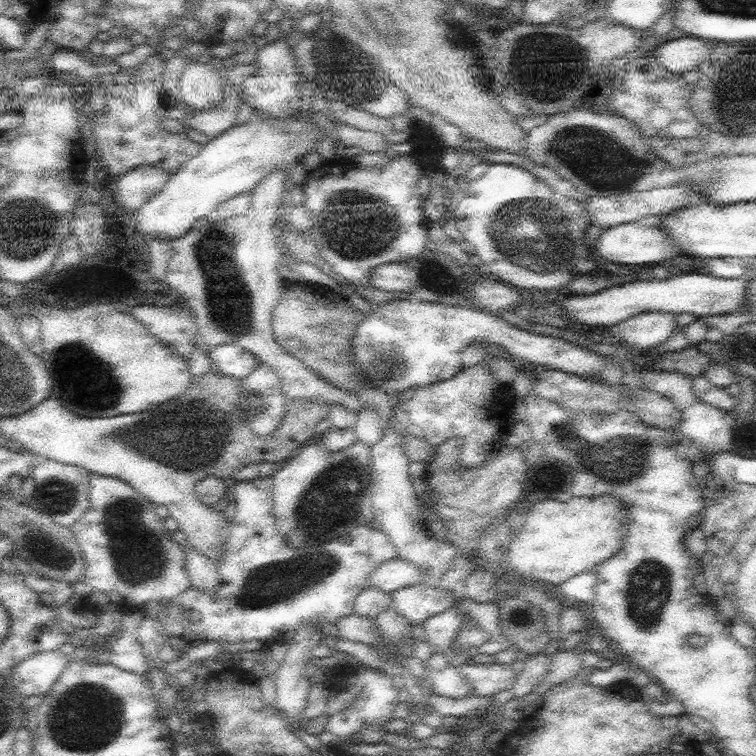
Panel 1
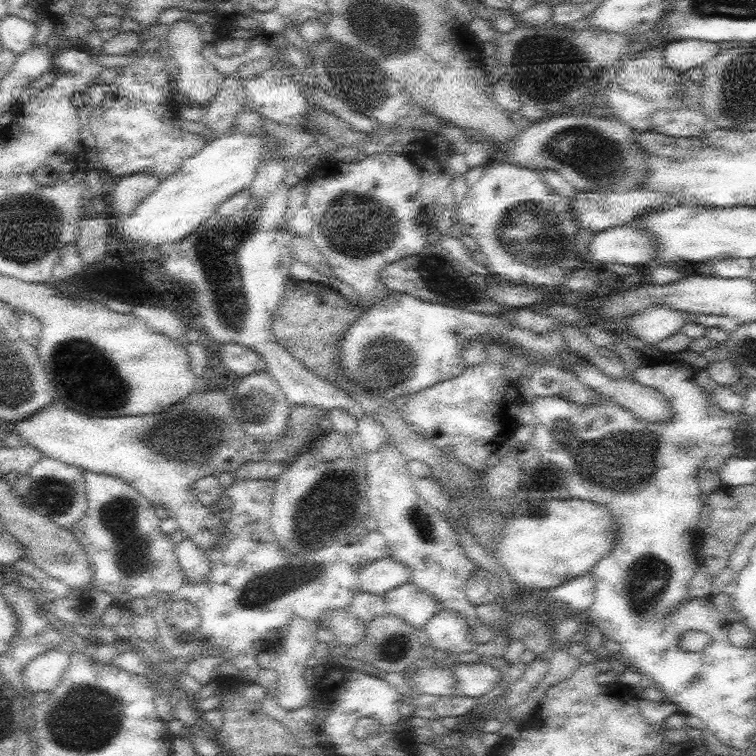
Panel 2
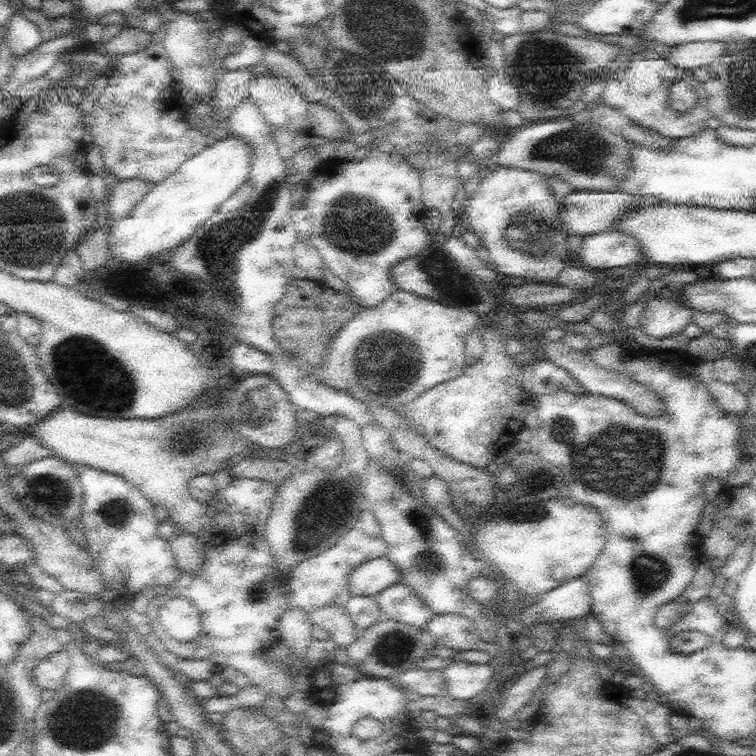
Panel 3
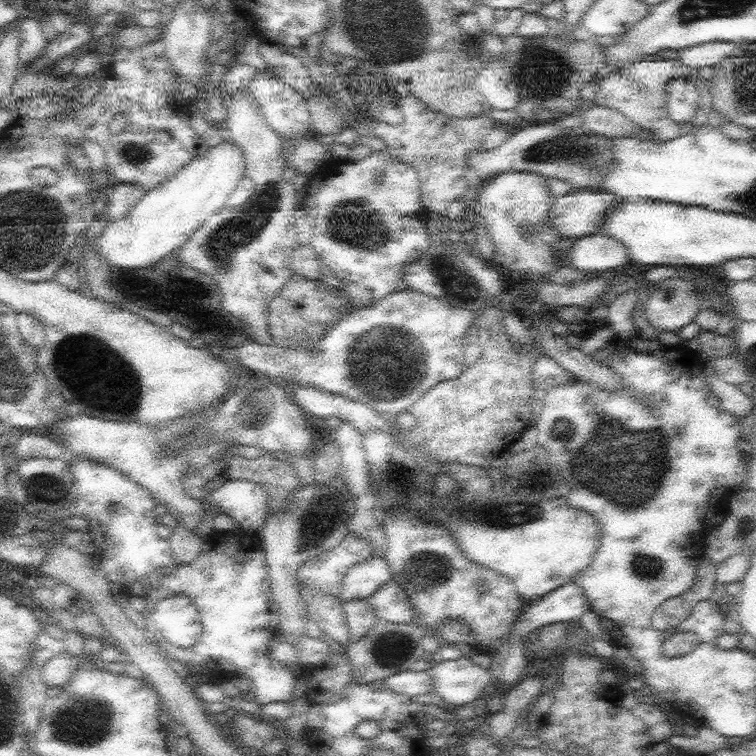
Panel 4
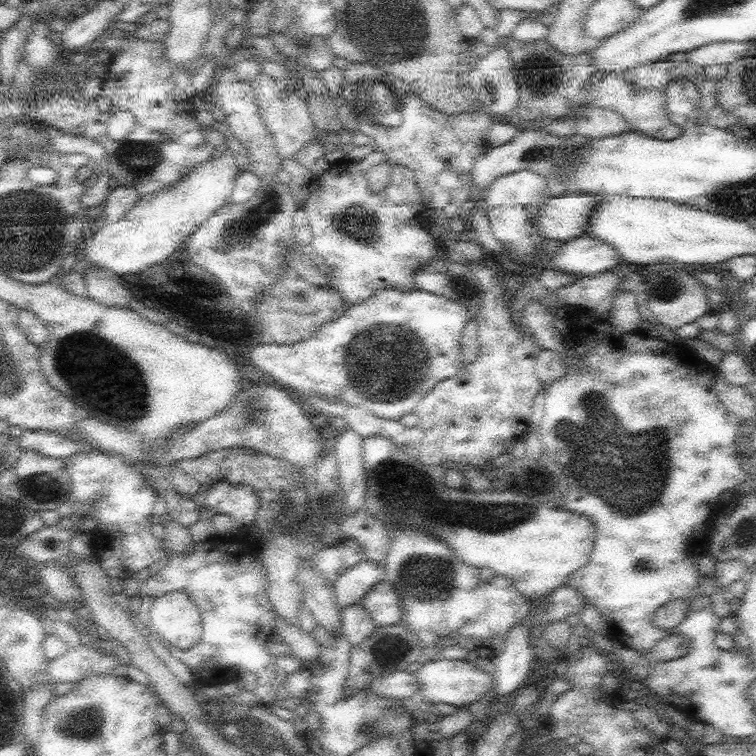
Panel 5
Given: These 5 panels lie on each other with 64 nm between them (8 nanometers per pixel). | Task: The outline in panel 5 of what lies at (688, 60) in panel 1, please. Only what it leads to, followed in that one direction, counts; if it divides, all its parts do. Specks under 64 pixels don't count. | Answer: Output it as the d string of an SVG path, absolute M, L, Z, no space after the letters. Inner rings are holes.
M721 42L721 44L709 44L701 46L693 52L687 52L689 62L699 64L699 66L711 66L711 64L721 64L727 66L729 62L735 62L739 58L749 58L755 50L749 50L749 42Z

